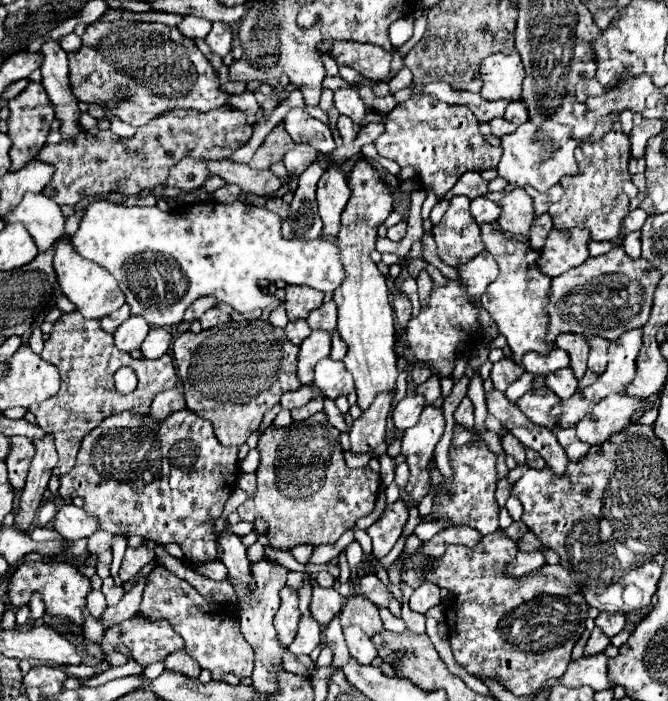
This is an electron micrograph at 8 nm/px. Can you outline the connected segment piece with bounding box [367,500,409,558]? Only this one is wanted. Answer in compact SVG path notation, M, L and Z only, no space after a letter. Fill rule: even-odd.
M403 500L387 504L383 516L367 528L367 534L373 538L373 556L383 558L391 552L409 518L409 508Z

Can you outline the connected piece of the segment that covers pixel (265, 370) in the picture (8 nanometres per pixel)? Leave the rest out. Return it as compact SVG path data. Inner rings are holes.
M231 322L223 326L215 326L211 330L203 330L199 334L185 332L173 342L173 354L177 362L177 374L185 388L187 408L197 416L209 420L215 428L215 436L223 446L241 446L247 438L259 428L265 410L279 404L279 398L287 390L297 390L301 384L297 380L297 354L299 348L285 340L283 328L275 328L269 322ZM231 334L257 334L259 338L251 338L249 342L231 342Z

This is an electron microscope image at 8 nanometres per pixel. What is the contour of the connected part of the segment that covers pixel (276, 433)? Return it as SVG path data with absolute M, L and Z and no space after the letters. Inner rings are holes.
M317 412L289 428L267 428L257 448L261 452L257 494L247 498L237 508L237 514L247 522L255 522L257 516L265 518L269 524L267 538L273 548L291 550L299 544L335 544L361 516L373 512L381 478L369 466L353 470L345 464L339 430L329 424L325 412Z

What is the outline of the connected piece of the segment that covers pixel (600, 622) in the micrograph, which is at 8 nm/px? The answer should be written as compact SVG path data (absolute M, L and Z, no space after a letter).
M601 612L601 614L597 616L595 624L603 630L603 634L605 634L605 636L613 638L613 636L617 636L617 634L625 628L625 616L621 616L621 614Z

